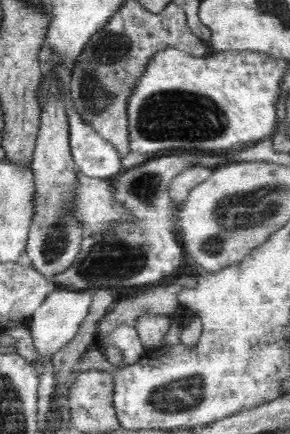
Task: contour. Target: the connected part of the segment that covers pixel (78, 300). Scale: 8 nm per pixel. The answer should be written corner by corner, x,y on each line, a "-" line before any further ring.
57,288
47,296
46,300
35,310
31,318
31,335
34,342
34,349
40,358
52,358
61,348
67,346
77,334
83,319
91,310
91,302
96,289
69,290

